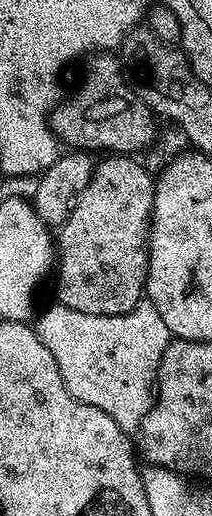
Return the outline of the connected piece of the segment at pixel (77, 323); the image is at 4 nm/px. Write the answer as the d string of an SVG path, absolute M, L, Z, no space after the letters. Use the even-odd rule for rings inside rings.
M148 303L136 305L123 315L83 315L83 311L52 304L36 314L35 328L43 347L55 355L67 391L111 415L124 433L136 434L155 400L157 372L171 340L167 323Z

